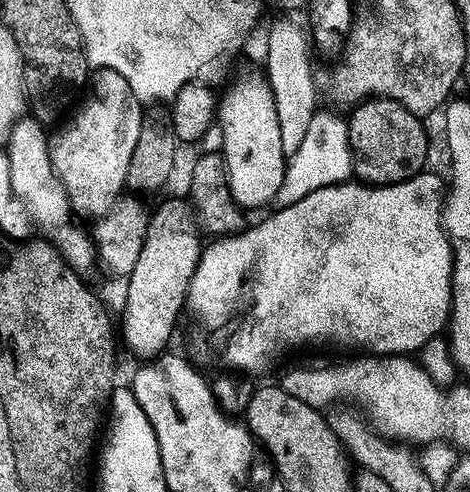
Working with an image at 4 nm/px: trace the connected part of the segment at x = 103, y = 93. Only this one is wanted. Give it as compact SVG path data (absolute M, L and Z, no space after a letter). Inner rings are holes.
M101 68L92 71L86 92L83 105L70 113L71 121L56 136L50 137L47 149L51 169L59 185L67 191L72 209L78 215L80 212L83 216L98 218L124 195L129 158L133 158L137 134L141 134L143 129L145 108L117 70Z

